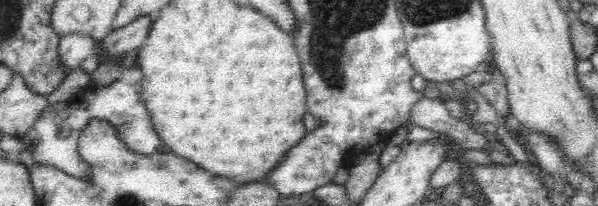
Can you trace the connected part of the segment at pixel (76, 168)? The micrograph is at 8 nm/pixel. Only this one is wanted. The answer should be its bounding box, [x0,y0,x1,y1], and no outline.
[22,80,167,182]

